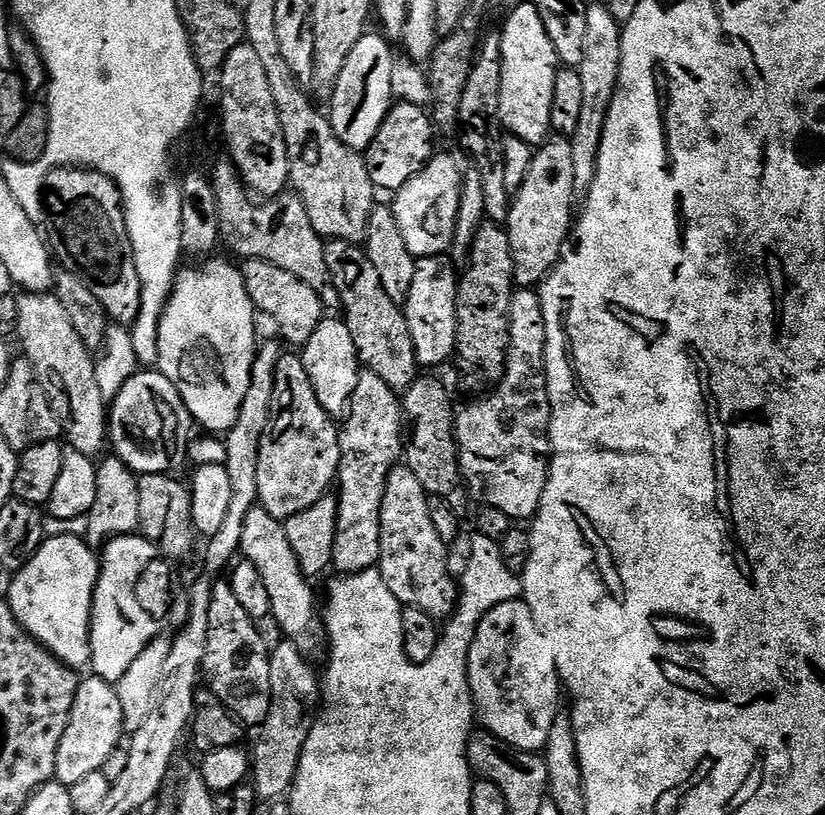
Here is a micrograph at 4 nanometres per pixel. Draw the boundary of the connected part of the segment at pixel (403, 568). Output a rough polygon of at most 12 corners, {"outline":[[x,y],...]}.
{"outline":[[414,470],[386,482],[380,563],[390,594],[438,622],[455,612],[449,545]]}

